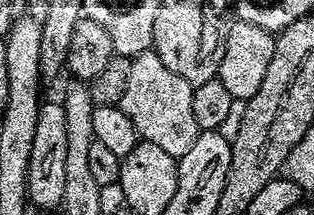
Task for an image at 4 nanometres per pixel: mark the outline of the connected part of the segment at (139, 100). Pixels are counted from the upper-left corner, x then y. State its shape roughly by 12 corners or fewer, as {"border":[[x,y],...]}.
{"border":[[151,50],[119,106],[141,140],[181,157],[201,128],[193,85]]}

